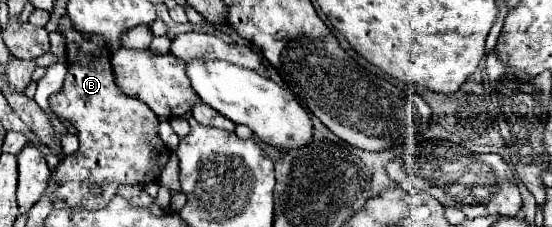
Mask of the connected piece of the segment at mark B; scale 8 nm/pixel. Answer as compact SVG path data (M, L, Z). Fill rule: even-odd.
M68 16L60 18L58 32L66 38L68 74L60 92L50 96L50 108L56 116L68 120L78 130L80 148L52 174L56 180L56 208L86 208L100 210L118 194L122 184L144 188L154 184L170 158L170 150L158 136L158 118L140 100L124 96L116 84L110 66L110 48L102 36L80 34ZM98 184L104 194L94 196L90 186Z

